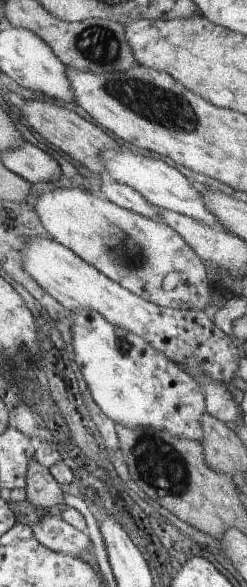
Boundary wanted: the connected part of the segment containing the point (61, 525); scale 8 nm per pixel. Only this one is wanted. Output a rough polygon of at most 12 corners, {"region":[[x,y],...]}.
{"region":[[43,514],[31,526],[35,538],[55,552],[79,557],[89,535],[60,516]]}

